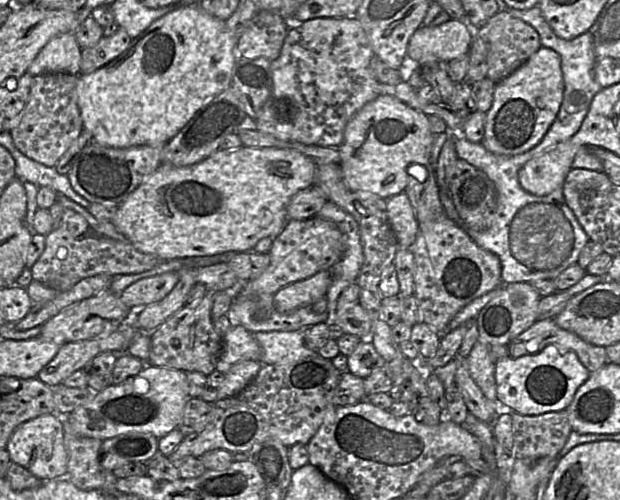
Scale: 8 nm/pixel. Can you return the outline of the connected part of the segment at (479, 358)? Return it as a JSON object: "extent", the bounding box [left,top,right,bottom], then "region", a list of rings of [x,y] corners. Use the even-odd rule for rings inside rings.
{"extent":[466,341,497,405],"region":[[[477,341],[466,358],[470,376],[483,395],[497,405],[495,363],[490,357],[489,346]]]}

